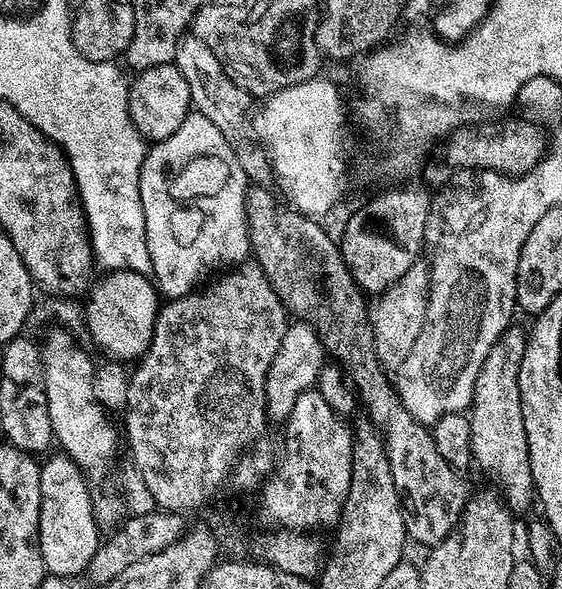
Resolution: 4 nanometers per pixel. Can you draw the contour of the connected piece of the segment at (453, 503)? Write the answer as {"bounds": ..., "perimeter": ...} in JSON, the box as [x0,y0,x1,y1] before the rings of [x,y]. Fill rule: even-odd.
{"bounds":[377,410,469,548],"perimeter":[[[407,410],[399,412],[399,422],[395,422],[395,434],[391,440],[385,436],[387,432],[377,434],[387,454],[389,472],[399,497],[399,507],[403,509],[408,539],[412,543],[420,542],[426,548],[438,546],[456,533],[469,506],[467,486],[459,479],[462,478],[460,471],[441,460],[441,452],[437,452],[437,444],[433,444],[430,429],[413,420]]]}

